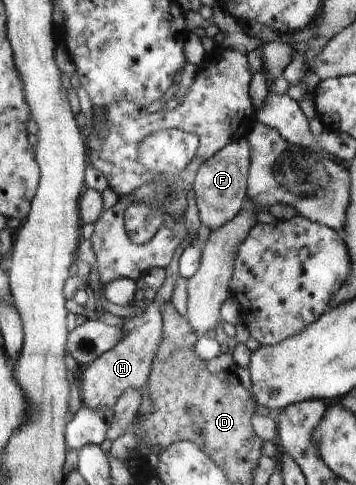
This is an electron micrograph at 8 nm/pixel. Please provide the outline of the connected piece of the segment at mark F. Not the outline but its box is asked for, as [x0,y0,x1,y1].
[194,139,250,231]

